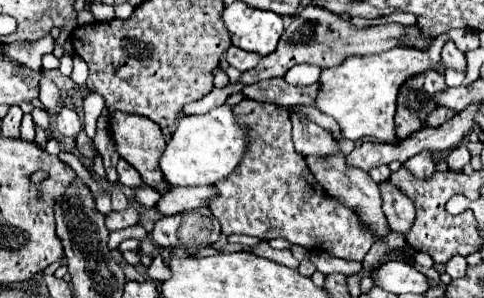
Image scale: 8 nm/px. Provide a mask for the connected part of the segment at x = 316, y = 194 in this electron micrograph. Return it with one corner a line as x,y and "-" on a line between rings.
244,98
234,106
238,122
250,126
250,152
238,164
238,170
216,184
218,198
210,202
212,214
222,224
222,234
246,234
260,240
284,238
308,250
324,250
344,260
362,262
372,246
372,236
362,232
358,216
328,196
314,180
302,154
294,150
292,124
286,110
274,104

